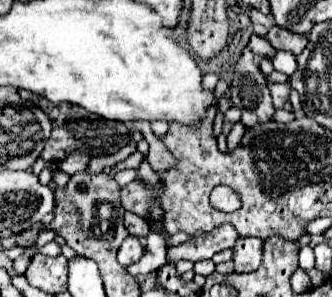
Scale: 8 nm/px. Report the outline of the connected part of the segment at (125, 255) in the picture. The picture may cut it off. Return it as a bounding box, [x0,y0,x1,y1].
[118,237,144,267]

